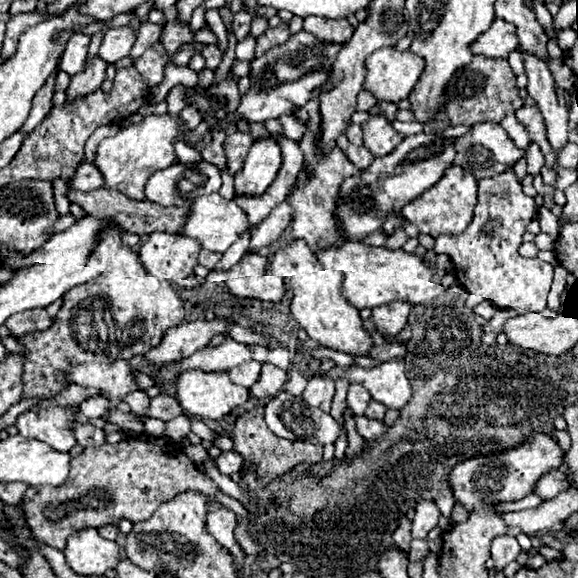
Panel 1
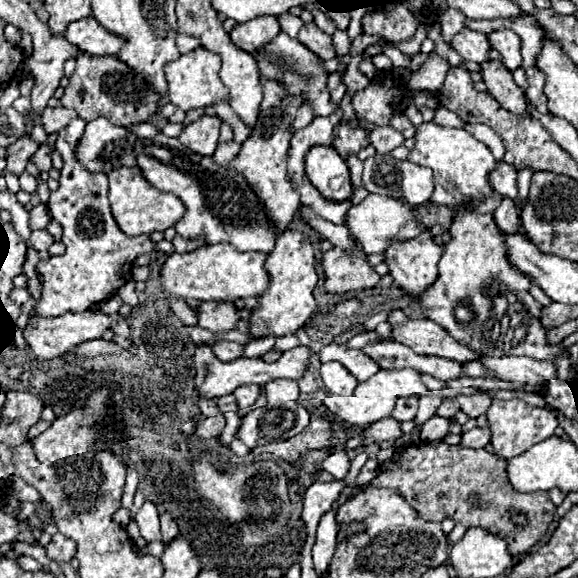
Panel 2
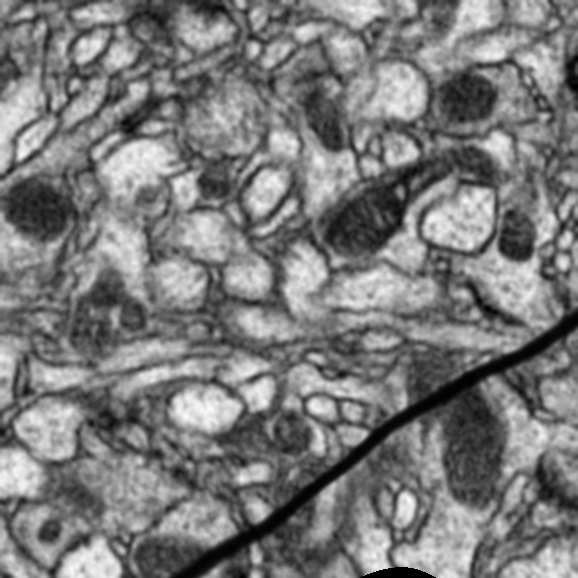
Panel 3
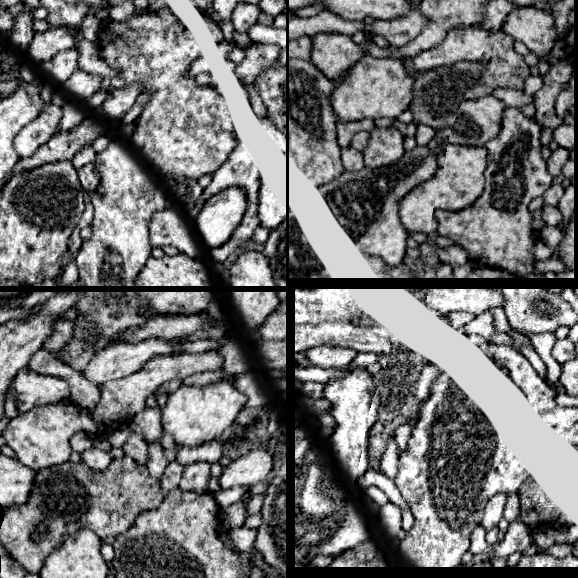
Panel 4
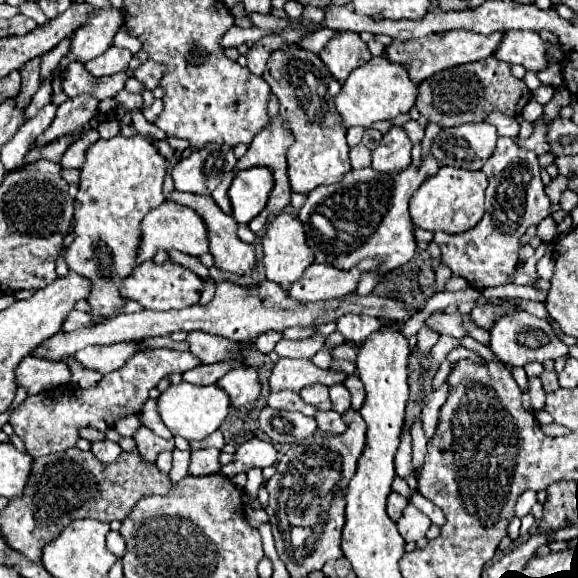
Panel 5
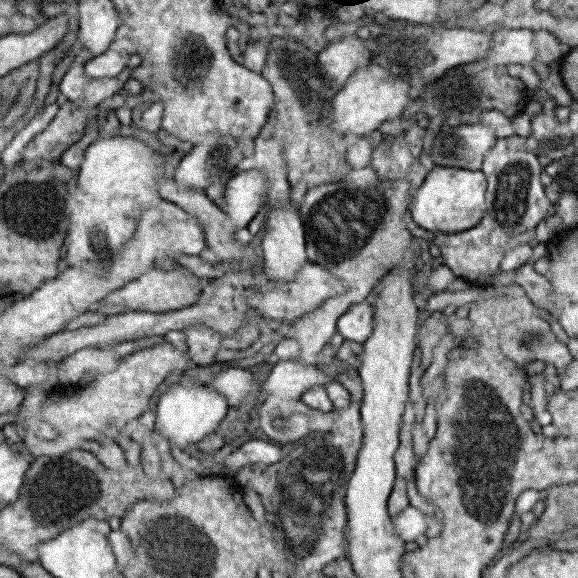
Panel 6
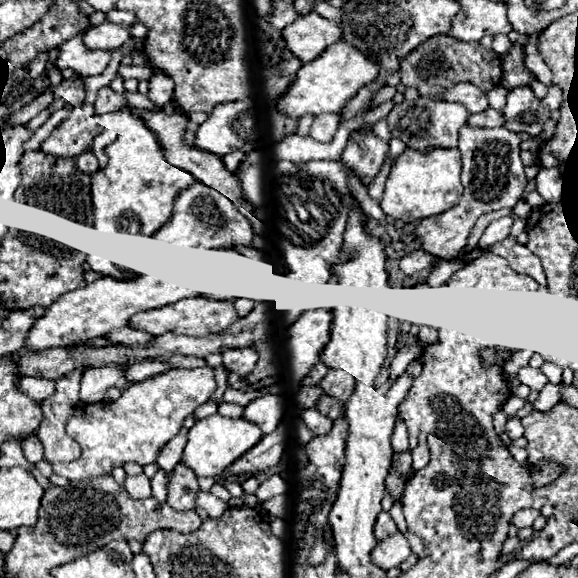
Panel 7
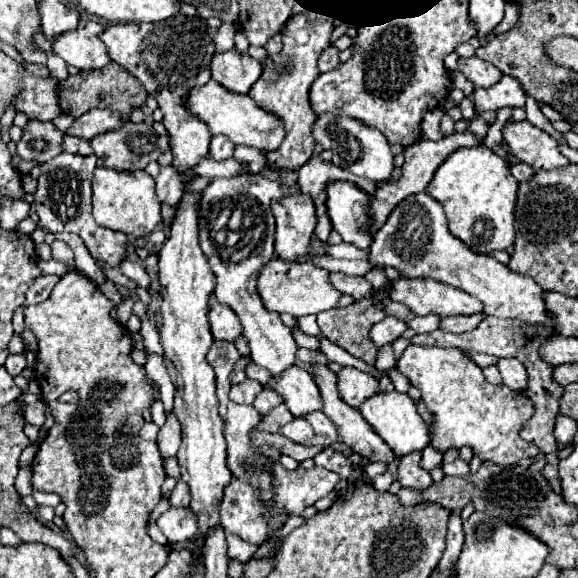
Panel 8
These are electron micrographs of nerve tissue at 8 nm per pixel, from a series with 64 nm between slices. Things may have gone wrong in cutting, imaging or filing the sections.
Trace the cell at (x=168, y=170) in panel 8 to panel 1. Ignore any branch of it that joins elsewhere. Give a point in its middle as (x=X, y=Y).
(x=380, y=139)

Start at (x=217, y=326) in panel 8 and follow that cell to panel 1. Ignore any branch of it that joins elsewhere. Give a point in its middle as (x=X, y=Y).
(x=391, y=319)

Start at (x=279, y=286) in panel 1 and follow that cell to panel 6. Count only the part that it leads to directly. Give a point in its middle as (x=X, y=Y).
(x=221, y=237)

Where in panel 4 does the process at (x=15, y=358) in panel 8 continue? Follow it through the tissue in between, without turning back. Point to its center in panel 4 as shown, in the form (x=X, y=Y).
(x=531, y=311)

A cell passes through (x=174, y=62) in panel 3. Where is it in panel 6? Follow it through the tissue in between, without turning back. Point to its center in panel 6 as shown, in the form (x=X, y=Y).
(x=144, y=74)

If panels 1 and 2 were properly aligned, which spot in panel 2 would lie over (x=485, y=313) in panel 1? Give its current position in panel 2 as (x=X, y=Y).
(x=117, y=308)

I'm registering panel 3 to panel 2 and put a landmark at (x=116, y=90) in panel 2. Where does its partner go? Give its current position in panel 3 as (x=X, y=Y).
(x=481, y=100)

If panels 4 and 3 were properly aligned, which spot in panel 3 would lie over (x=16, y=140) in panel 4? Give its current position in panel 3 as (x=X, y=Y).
(x=11, y=145)

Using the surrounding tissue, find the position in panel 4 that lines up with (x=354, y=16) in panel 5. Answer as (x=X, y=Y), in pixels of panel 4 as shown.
(x=346, y=17)

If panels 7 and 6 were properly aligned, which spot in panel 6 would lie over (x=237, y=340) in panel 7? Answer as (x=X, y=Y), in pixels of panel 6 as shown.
(x=192, y=315)

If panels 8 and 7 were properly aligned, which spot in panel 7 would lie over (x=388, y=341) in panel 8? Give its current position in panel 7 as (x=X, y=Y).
(x=232, y=366)

